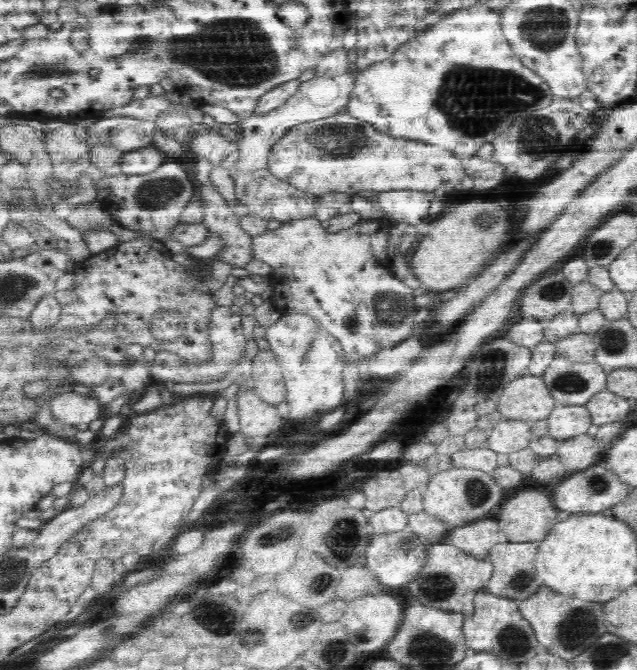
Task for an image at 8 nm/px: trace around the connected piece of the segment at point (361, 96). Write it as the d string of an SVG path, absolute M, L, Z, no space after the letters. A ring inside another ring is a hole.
M476 4L466 10L448 14L438 24L424 30L414 40L400 46L388 60L370 66L355 75L355 85L346 112L354 118L373 124L384 134L435 144L460 158L474 156L486 142L492 142L512 126L520 116L550 106L550 88L536 72L528 70L514 56L510 44L502 38L500 14L486 4Z

